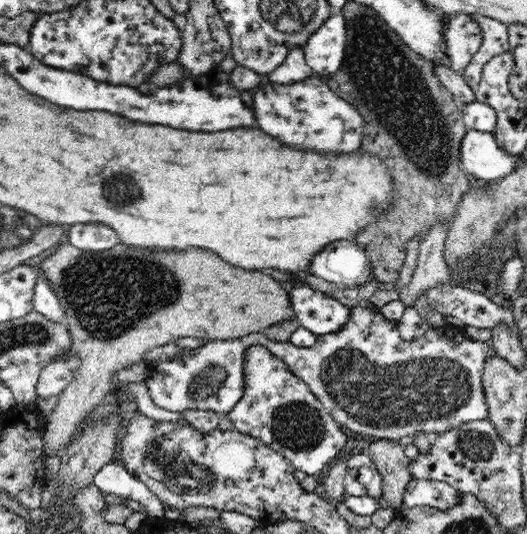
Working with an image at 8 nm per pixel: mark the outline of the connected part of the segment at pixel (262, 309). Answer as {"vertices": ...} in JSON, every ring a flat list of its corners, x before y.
{"vertices":[[63,241,53,254,37,268,48,278,65,313,65,324,72,336,70,349,81,361,72,381,59,393,56,409,44,420,43,453,60,456,76,438,85,418,104,397,116,391,114,377,118,371,144,360,144,355,161,345,172,344,182,337,205,340,229,340,265,330,271,325,295,318,286,284,276,282,264,271,246,271,222,261,216,253,198,247,184,251,152,251,118,242,107,250,92,251]]}

